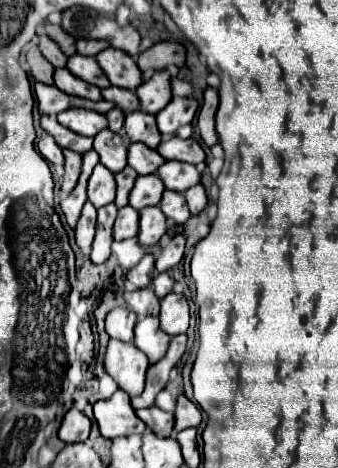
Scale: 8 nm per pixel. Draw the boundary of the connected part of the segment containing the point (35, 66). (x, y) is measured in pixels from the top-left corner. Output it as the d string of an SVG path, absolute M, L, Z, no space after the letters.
M34 46L30 52L28 52L28 64L30 64L30 70L32 70L32 76L34 80L38 82L44 82L44 84L54 84L54 66L42 56L42 52Z

